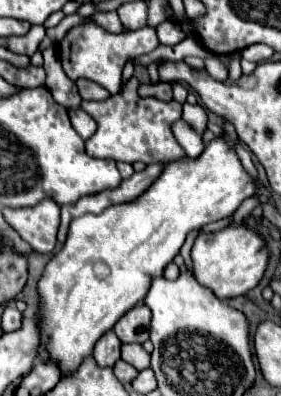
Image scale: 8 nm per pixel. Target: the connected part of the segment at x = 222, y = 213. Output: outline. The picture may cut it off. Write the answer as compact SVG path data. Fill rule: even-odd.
M225 137L213 139L205 151L195 157L183 157L181 161L165 163L163 173L151 183L149 191L143 191L137 199L121 205L107 207L101 215L83 215L73 219L69 225L67 241L59 253L47 263L43 277L39 281L41 295L41 347L39 359L61 363L63 375L77 369L83 357L91 355L95 341L113 325L121 315L125 315L133 305L145 299L153 275L163 275L165 267L177 257L183 247L187 233L203 227L205 223L225 219L237 211L237 207L257 193L257 181L241 165L237 153L227 145Z

